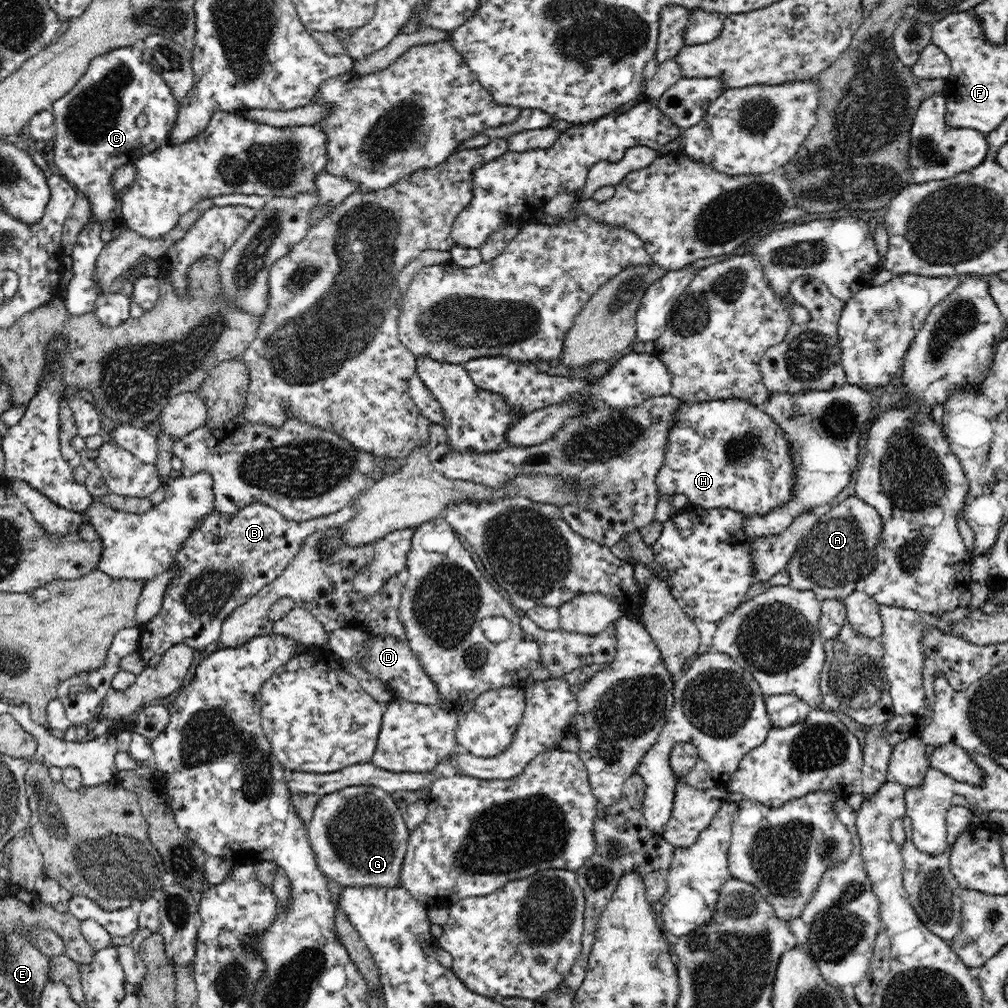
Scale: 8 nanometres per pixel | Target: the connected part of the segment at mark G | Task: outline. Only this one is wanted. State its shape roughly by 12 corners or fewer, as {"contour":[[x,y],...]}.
{"contour":[[391,794],[322,795],[307,830],[341,887],[398,887],[411,834]]}

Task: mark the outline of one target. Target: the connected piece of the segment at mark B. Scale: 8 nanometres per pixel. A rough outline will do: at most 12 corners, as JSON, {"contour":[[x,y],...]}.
{"contour":[[262,503],[215,511],[139,626],[146,671],[280,576],[308,537],[353,512],[296,522]]}

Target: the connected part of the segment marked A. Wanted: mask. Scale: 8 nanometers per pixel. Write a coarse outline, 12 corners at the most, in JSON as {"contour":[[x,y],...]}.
{"contour":[[858,495],[817,507],[790,586],[845,600],[876,565],[880,513]]}

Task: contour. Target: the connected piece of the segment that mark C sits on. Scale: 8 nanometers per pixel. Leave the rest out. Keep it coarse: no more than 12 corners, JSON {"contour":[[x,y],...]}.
{"contour":[[144,41],[93,57],[53,104],[54,160],[90,200],[69,316],[94,311],[111,176],[167,144],[178,103]]}

